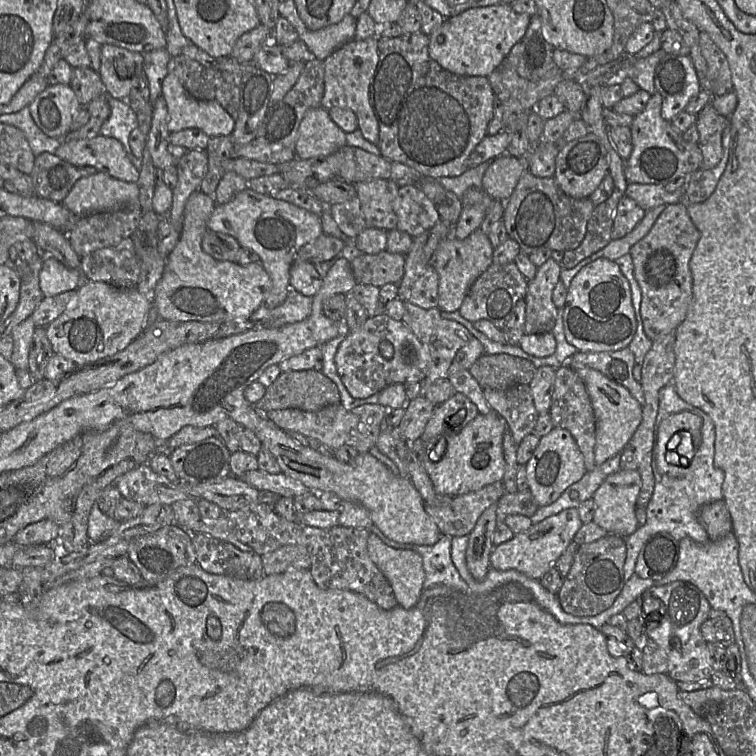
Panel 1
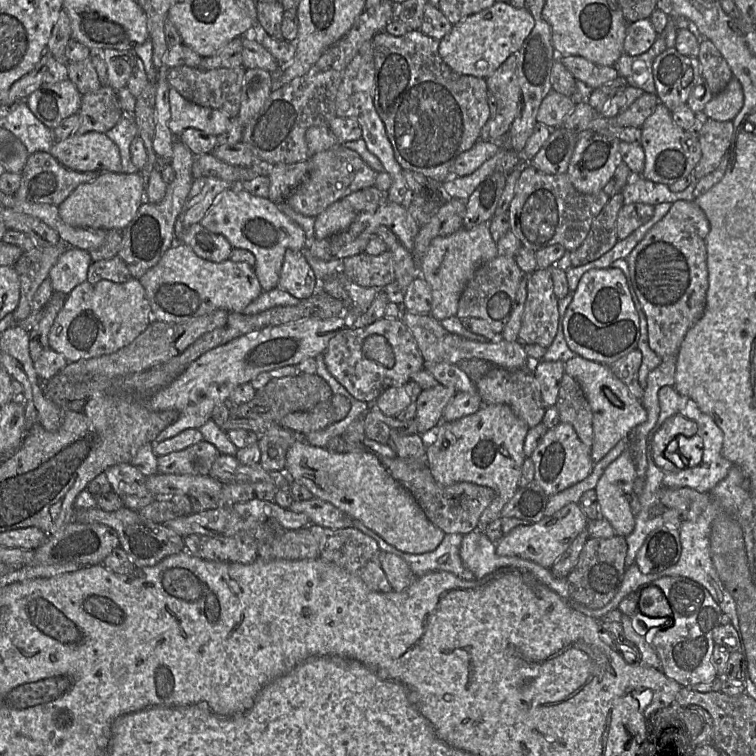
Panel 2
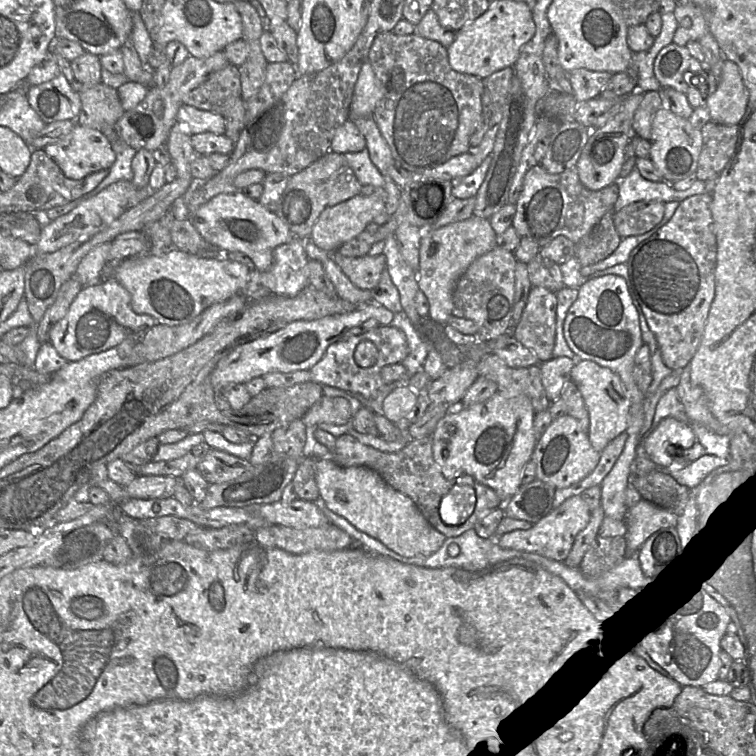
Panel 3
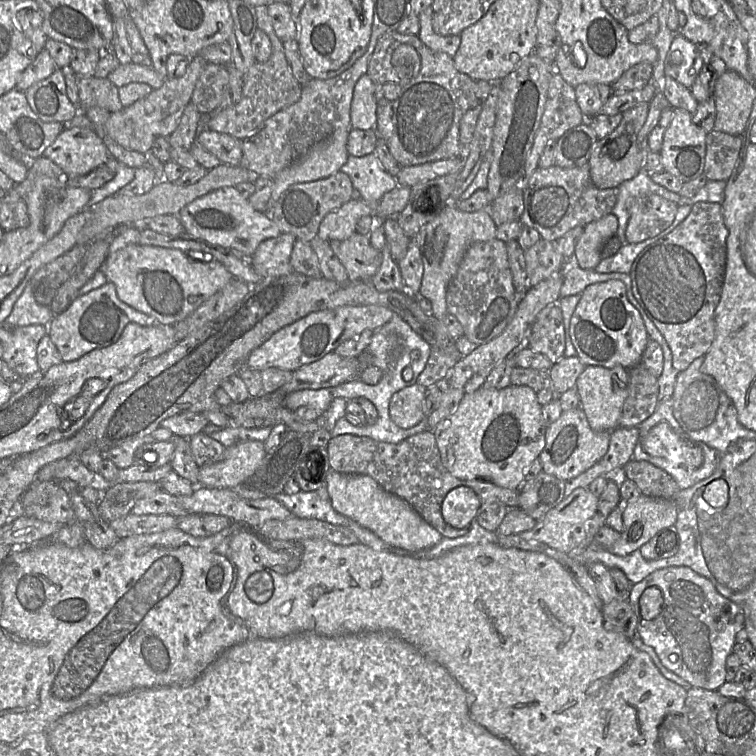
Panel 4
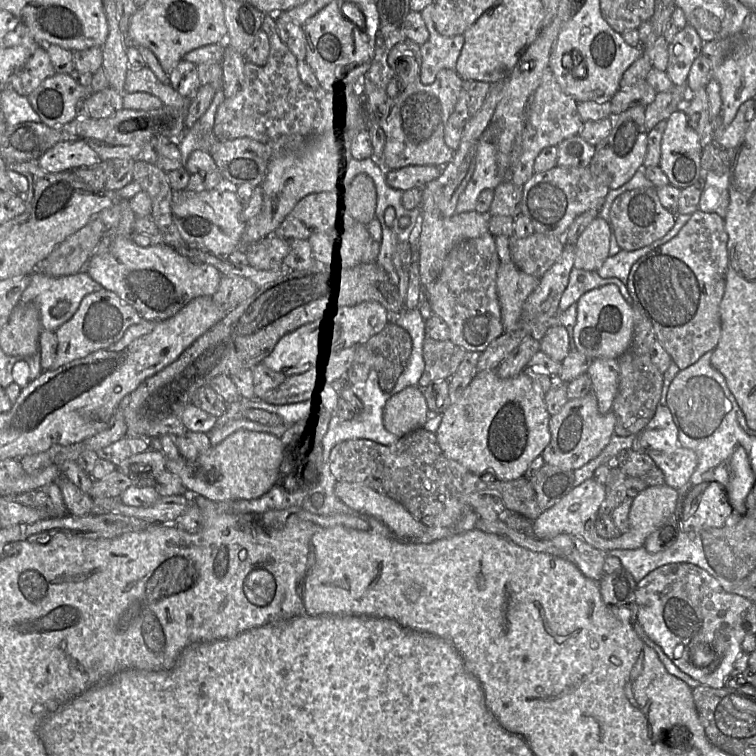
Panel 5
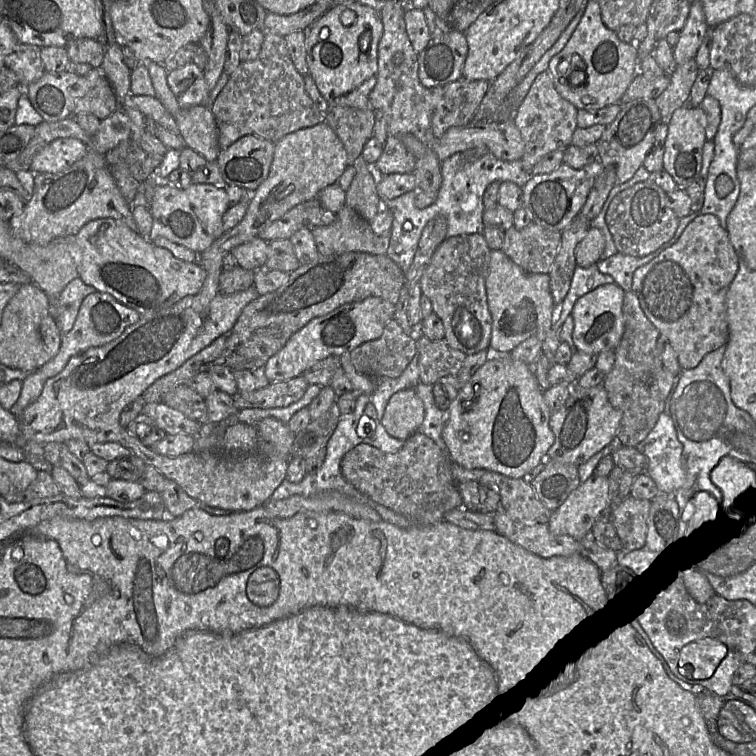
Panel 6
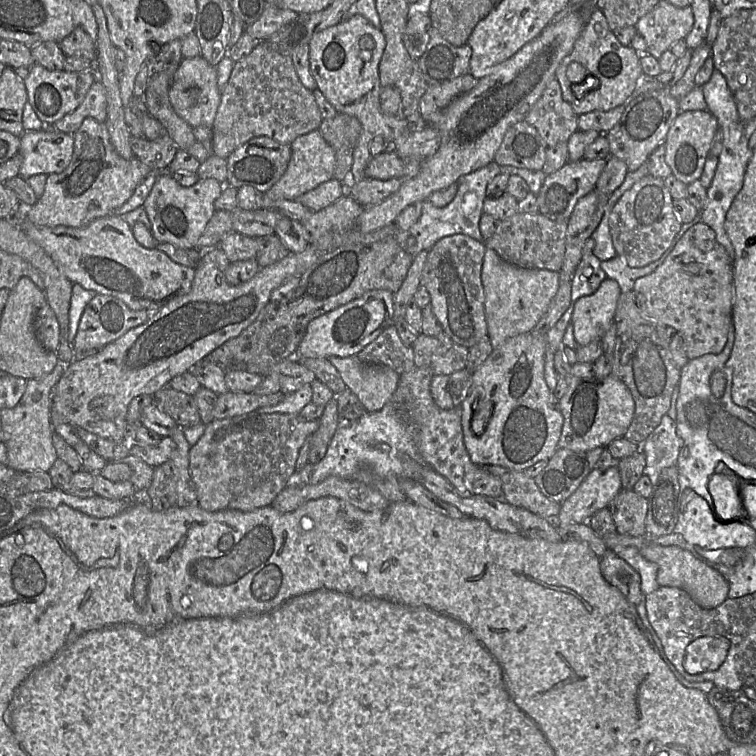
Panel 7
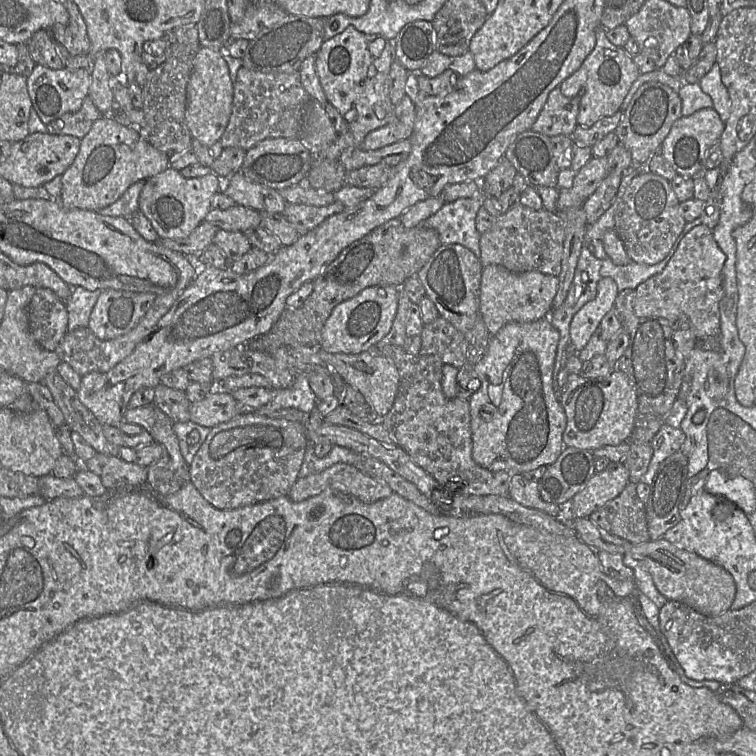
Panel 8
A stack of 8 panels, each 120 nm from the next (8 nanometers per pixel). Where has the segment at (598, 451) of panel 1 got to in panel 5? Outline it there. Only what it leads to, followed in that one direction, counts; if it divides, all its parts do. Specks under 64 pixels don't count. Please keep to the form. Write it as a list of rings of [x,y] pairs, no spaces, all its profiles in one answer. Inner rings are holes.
[[[594,359],[587,371],[592,383],[598,410],[605,414],[612,410],[614,398],[618,390],[619,365],[617,359]]]

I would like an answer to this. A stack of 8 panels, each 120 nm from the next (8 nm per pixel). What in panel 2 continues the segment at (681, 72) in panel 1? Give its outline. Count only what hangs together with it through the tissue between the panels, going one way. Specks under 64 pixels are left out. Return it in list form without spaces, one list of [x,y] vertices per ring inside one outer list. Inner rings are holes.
[[[674,47],[667,48],[654,59],[652,74],[659,102],[662,102],[669,111],[686,104],[694,87],[704,81],[698,58],[682,55]]]

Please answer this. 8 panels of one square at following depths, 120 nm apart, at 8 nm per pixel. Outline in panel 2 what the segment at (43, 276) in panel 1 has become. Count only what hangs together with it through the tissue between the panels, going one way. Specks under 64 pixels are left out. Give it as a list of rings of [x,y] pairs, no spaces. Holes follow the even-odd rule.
[[[68,247],[49,272],[53,291],[68,295],[76,286],[87,281],[91,263],[88,251]]]

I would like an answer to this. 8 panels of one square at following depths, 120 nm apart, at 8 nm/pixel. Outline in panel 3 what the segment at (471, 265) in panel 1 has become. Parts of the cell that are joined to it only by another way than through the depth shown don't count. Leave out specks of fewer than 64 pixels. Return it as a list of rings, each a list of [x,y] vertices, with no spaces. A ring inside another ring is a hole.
[[[474,215],[460,222],[423,231],[417,284],[429,301],[430,320],[445,325],[453,316],[453,293],[458,280],[477,257],[497,247],[496,236],[489,219]]]

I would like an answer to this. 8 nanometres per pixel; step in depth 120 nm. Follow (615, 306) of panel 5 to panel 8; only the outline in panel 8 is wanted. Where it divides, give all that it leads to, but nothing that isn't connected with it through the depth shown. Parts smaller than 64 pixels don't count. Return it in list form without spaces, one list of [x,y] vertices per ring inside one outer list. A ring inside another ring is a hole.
[[[601,278],[595,298],[573,316],[570,323],[570,344],[576,352],[580,352],[587,345],[603,317],[614,308],[618,293],[617,284],[612,278]]]

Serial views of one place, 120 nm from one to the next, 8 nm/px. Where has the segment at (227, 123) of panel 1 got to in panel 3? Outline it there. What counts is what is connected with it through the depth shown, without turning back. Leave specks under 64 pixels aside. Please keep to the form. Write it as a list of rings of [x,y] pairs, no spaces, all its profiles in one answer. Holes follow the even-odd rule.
[[[187,104],[179,107],[177,122],[186,123],[191,134],[212,132],[222,135],[225,132],[225,119],[221,114],[201,110]]]

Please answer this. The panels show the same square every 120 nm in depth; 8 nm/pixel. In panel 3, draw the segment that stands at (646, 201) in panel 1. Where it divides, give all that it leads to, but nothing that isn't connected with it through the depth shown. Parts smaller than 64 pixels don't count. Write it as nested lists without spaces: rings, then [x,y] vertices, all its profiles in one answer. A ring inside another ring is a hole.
[[[636,167],[629,176],[619,179],[616,183],[619,187],[619,197],[614,205],[614,212],[618,212],[622,208],[638,201],[681,202],[690,196],[706,193],[705,182],[699,179],[690,188],[679,191],[674,189],[672,184],[665,180],[653,182],[645,179]]]

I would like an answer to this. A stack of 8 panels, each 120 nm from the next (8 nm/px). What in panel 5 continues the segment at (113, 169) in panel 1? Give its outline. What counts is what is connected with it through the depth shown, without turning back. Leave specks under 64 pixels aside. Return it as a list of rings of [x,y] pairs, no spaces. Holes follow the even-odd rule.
[[[68,140],[56,143],[37,161],[47,172],[62,172],[95,165],[101,158],[83,140]]]

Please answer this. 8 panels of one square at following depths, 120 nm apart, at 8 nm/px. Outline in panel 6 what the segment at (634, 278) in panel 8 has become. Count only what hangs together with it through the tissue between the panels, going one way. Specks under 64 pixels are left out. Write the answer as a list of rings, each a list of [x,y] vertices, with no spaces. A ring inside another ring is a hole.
[[[658,249],[643,257],[635,257],[617,252],[604,260],[600,259],[596,264],[601,273],[610,275],[615,280],[614,283],[627,292],[632,289],[635,270],[649,263],[659,254],[660,250]]]

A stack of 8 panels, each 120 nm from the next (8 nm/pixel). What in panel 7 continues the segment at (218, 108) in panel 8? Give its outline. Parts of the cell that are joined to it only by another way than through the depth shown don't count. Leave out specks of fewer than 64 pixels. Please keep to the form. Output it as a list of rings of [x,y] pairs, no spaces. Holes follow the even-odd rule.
[[[201,55],[183,58],[180,62],[170,86],[169,99],[175,112],[192,128],[213,127],[222,92],[218,88],[217,79],[217,68],[210,65]]]

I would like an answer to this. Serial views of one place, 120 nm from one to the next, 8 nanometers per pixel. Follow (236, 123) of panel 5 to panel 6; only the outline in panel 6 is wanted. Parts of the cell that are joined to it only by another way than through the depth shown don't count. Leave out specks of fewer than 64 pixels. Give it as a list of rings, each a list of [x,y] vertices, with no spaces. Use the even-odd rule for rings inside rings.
[[[265,31],[257,58],[239,64],[214,101],[211,111],[218,127],[221,150],[245,135],[275,143],[289,133],[325,122],[326,116],[307,94],[304,77],[292,62],[285,37],[268,31]]]

